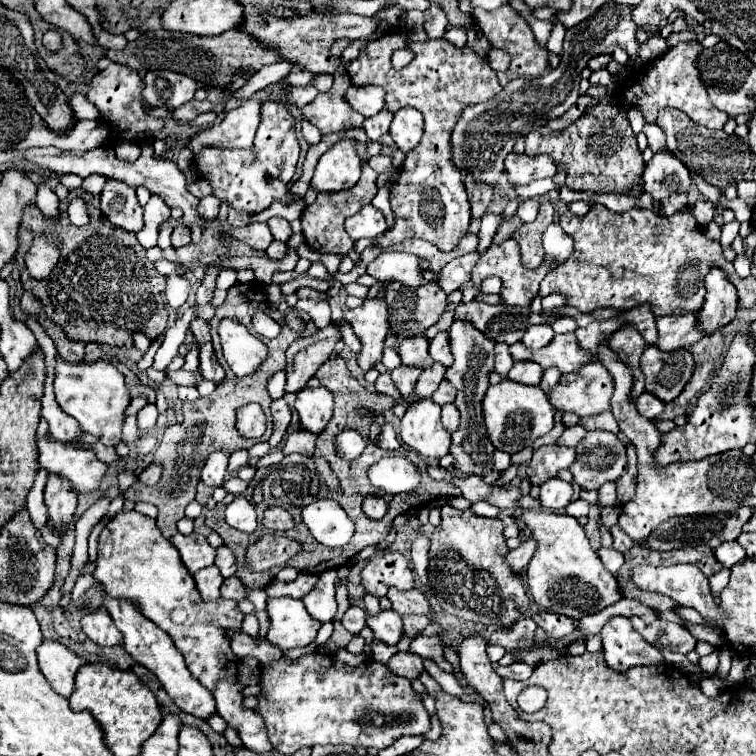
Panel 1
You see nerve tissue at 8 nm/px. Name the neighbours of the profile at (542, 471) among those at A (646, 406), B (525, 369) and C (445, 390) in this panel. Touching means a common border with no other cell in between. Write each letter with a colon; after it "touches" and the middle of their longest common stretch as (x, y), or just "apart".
A: apart
B: apart
C: apart

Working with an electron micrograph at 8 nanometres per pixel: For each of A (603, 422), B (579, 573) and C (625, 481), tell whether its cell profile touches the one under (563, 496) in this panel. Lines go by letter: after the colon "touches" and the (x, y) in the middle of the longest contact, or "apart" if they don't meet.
A: apart
B: touches (552, 511)
C: apart

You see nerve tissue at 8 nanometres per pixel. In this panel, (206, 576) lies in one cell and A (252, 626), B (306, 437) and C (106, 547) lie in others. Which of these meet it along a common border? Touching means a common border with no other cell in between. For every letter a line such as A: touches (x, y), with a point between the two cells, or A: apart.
A: apart
B: apart
C: touches (199, 593)

